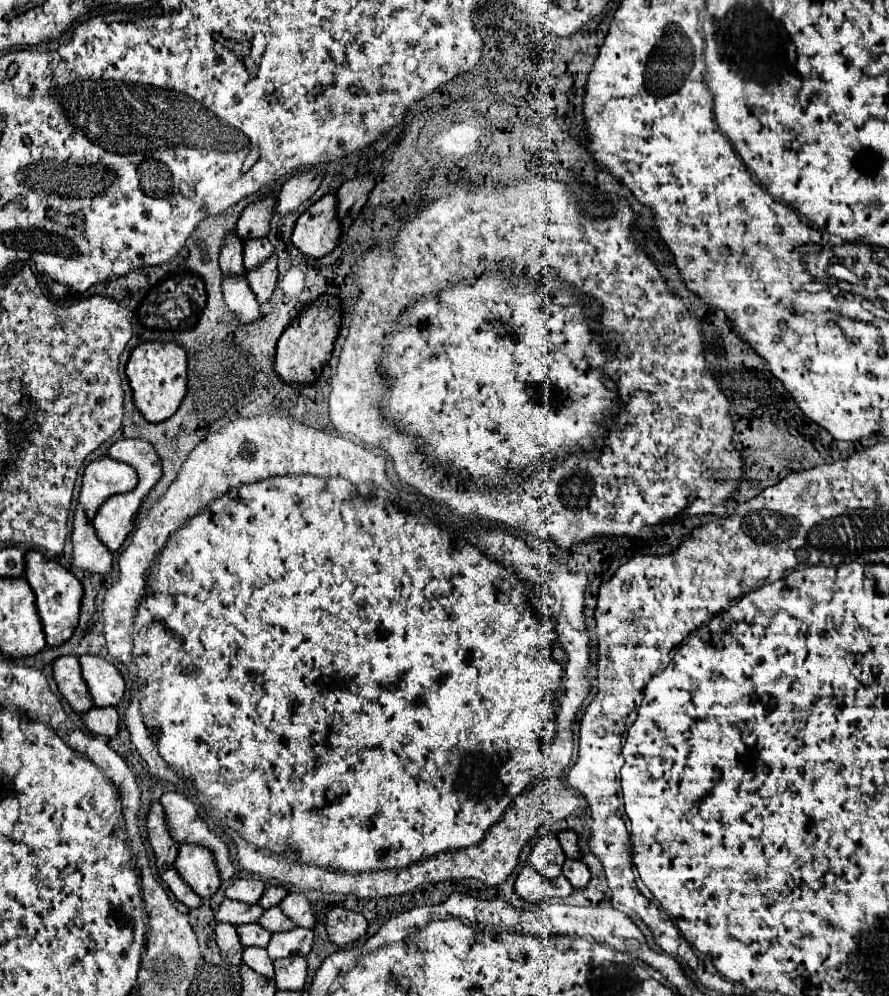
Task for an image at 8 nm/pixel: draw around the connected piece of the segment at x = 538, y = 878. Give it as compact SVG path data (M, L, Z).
M526 865L516 879L516 893L528 903L546 901L548 889L550 889L548 881L542 875L536 875L536 871L532 871L530 865Z

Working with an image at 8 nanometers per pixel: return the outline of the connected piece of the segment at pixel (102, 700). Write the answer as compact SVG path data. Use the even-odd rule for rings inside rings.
M82 655L80 665L96 707L116 707L124 699L126 681L116 665L96 655Z

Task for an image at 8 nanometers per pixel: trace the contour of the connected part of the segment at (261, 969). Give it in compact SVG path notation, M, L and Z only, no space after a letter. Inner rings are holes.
M248 947L248 949L244 949L244 957L242 959L256 973L260 973L260 975L264 975L268 979L274 977L274 965L272 965L268 953L262 947Z

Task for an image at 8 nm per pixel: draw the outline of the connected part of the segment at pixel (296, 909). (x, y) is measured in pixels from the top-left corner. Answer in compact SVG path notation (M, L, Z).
M288 893L282 903L280 903L282 911L298 925L298 927L308 927L312 929L314 927L314 911L312 911L312 905L310 901L302 895L302 893Z

